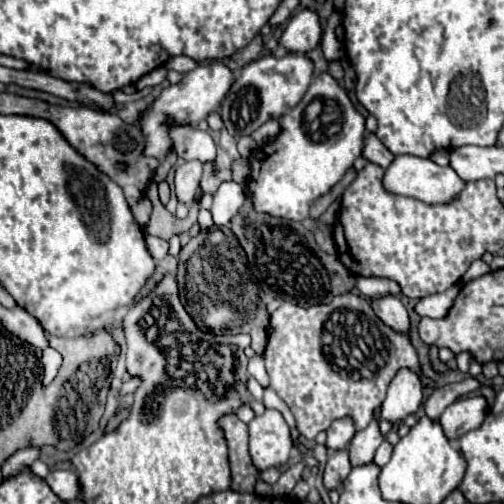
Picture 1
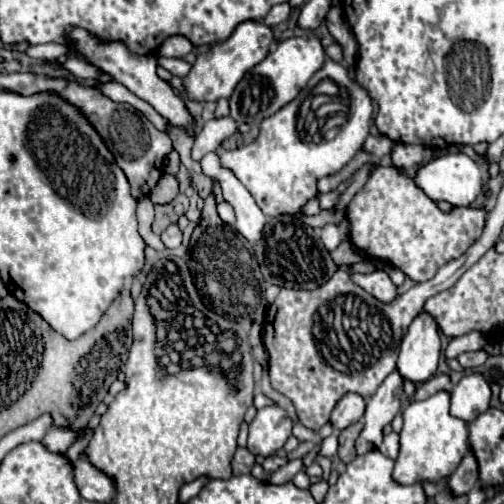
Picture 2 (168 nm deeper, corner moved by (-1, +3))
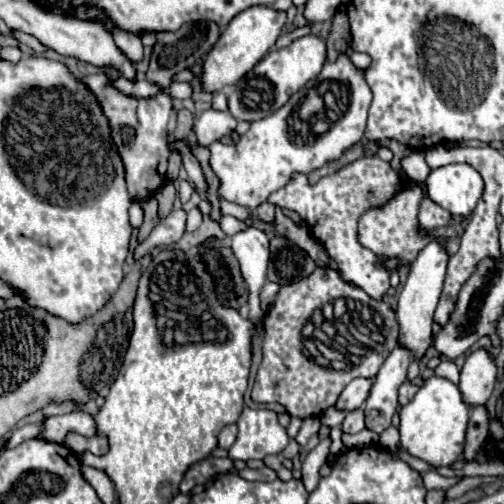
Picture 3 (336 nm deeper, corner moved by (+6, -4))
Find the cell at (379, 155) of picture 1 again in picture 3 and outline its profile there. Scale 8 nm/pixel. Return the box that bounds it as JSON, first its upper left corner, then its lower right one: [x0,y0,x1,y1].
[402,152,432,184]

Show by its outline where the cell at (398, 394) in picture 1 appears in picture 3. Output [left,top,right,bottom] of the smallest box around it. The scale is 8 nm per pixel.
[398,240,448,358]

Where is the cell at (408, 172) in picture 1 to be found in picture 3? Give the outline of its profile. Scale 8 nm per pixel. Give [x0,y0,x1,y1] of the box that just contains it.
[426,164,484,218]

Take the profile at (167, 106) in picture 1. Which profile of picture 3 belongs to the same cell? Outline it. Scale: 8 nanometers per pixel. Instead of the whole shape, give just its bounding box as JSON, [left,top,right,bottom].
[202,4,286,92]

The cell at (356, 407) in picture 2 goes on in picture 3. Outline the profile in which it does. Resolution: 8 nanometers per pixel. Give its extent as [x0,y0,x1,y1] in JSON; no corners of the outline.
[336,378,372,410]

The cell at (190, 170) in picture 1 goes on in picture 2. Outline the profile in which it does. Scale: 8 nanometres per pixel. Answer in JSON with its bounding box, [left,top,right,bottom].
[191,117,235,161]

